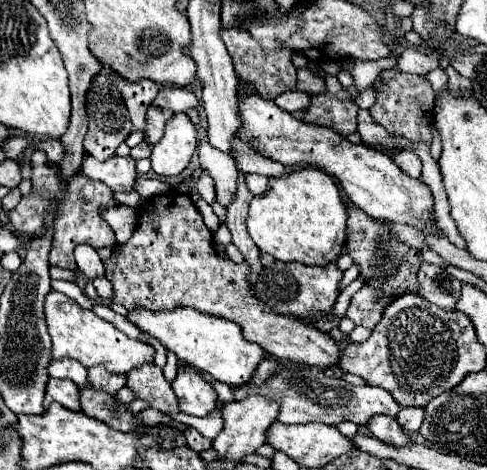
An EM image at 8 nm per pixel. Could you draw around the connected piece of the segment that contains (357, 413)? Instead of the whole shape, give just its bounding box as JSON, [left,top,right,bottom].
[233,363,401,425]

